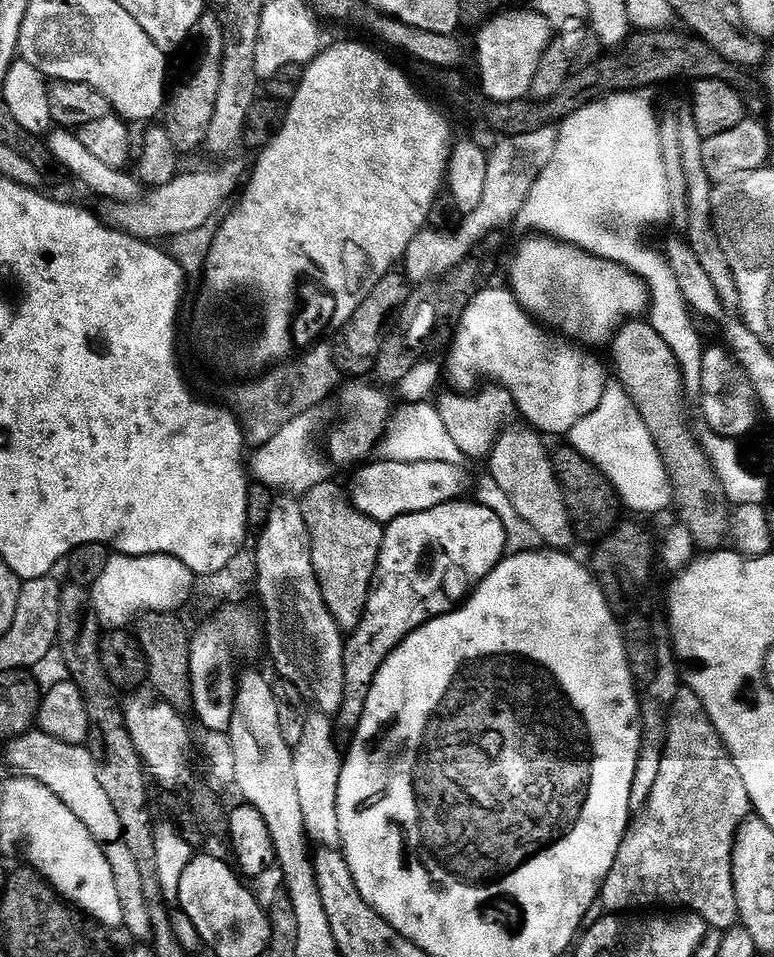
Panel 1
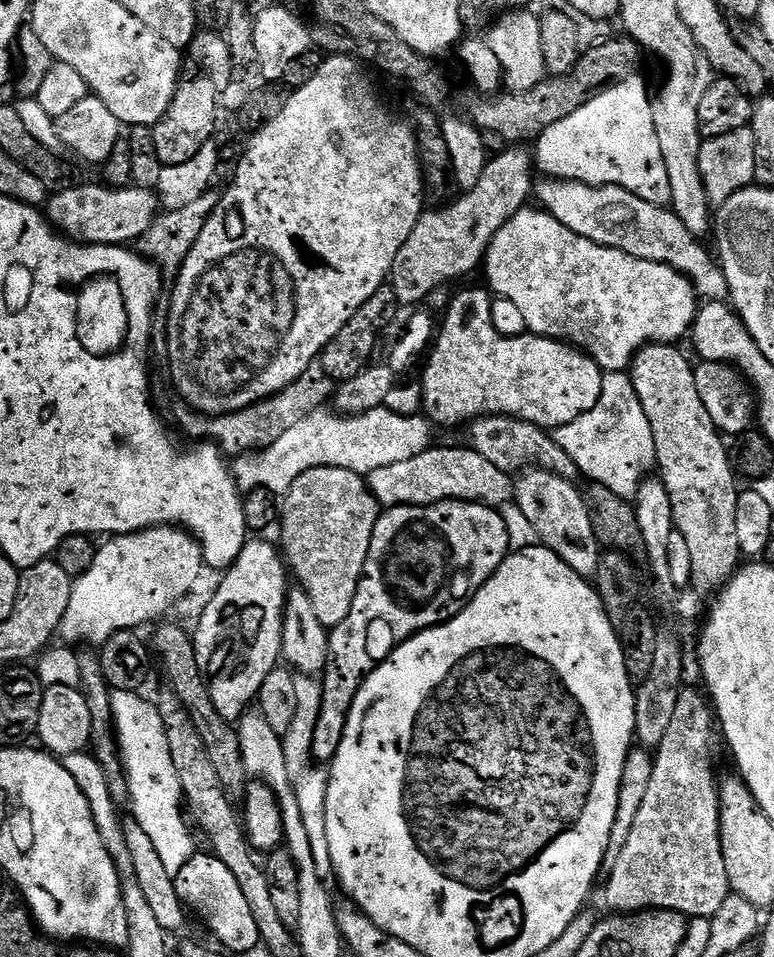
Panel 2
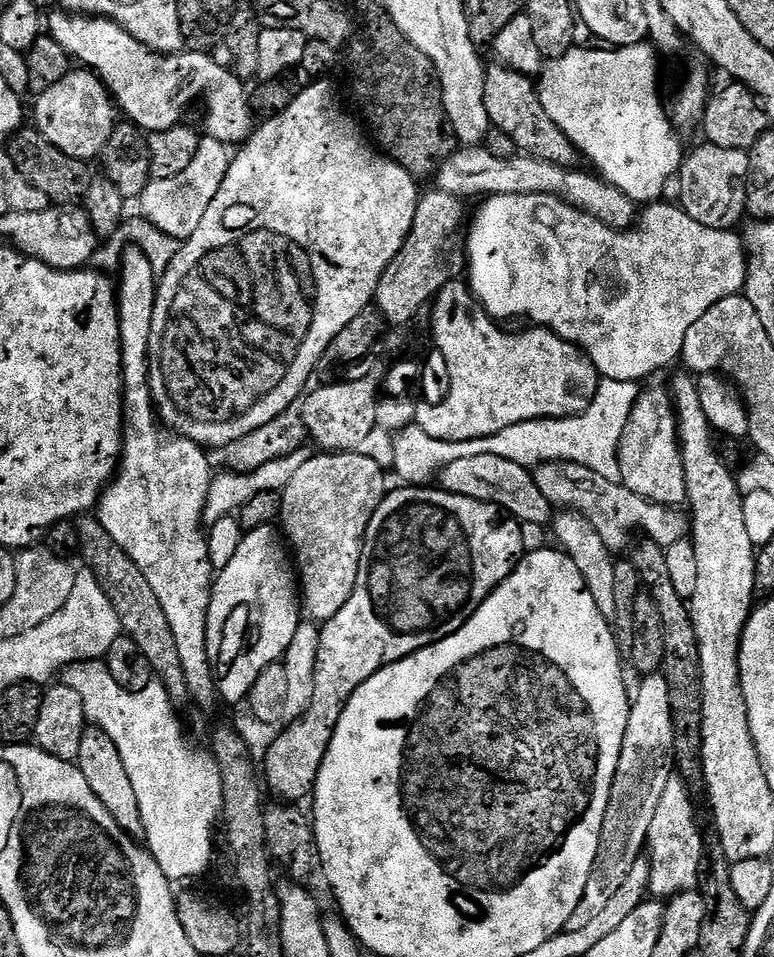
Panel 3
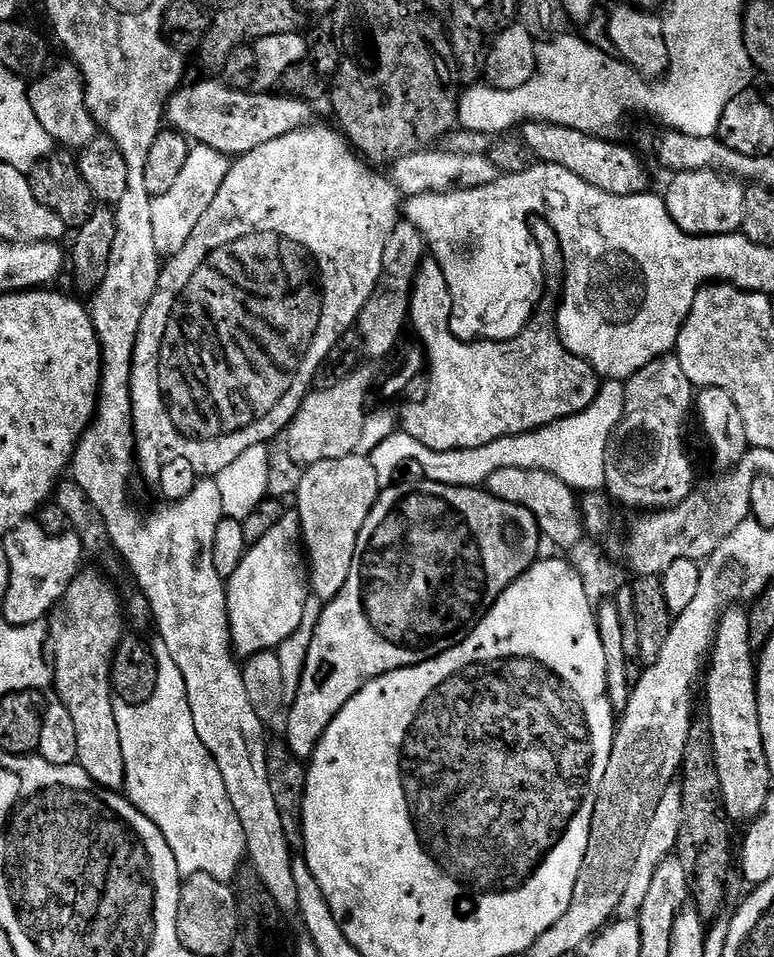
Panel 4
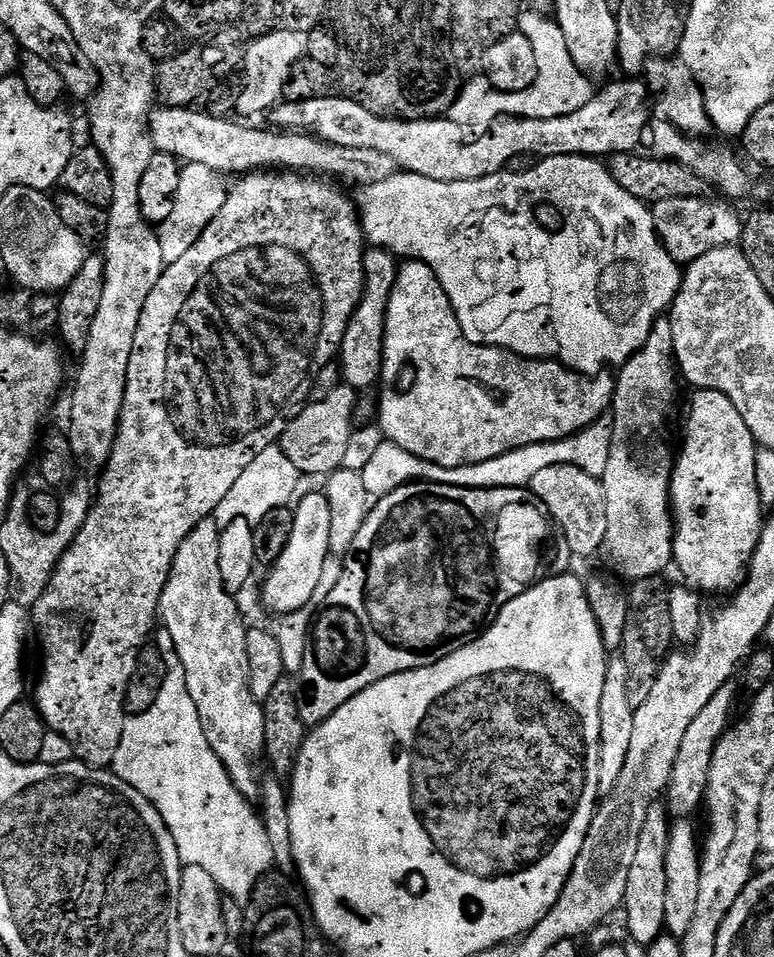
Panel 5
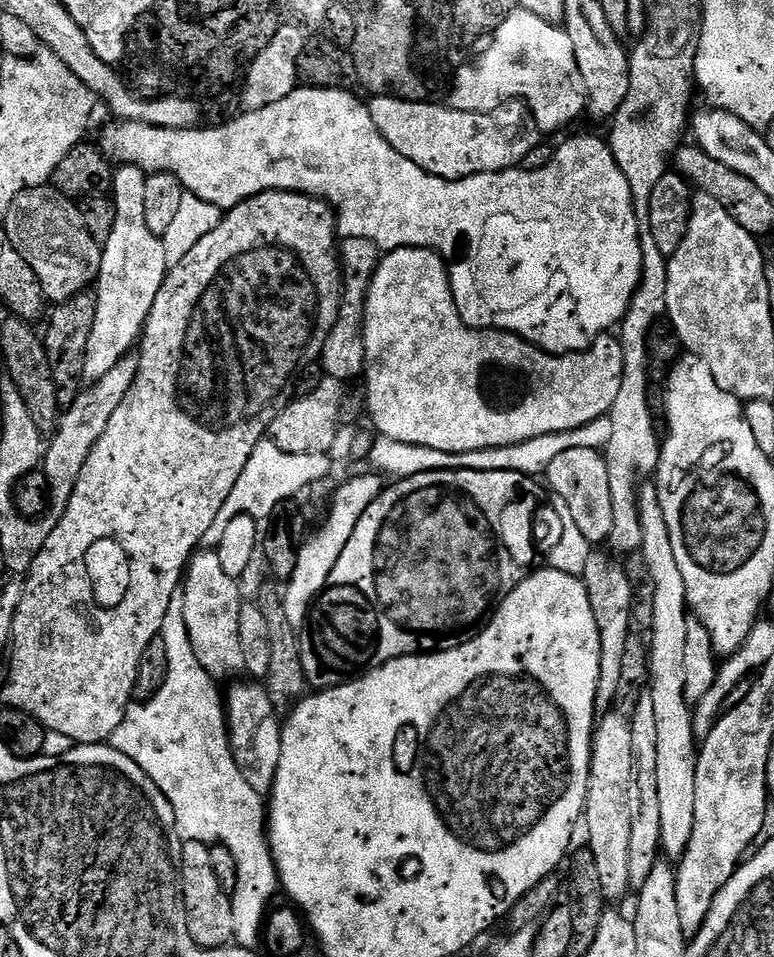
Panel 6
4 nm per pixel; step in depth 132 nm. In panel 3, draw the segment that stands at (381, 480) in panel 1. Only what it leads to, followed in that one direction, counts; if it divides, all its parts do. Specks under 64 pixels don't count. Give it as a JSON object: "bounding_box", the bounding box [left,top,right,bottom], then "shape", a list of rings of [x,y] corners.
{"bounding_box":[438,454,554,526],"shape":[[[478,454],[474,458],[458,458],[458,462],[450,462],[440,469],[438,484],[443,491],[453,492],[455,496],[474,498],[484,504],[497,504],[509,516],[516,517],[521,525],[538,523],[544,526],[554,515],[554,505],[546,502],[542,490],[538,490],[532,472],[518,462],[510,462],[494,454]]]}

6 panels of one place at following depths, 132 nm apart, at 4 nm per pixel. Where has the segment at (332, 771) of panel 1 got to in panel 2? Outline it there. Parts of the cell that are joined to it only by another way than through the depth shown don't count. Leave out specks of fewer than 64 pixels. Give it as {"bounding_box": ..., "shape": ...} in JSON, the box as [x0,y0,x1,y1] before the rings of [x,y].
{"bounding_box":[283,674,334,882],"shape":[[[312,674],[294,675],[297,707],[294,722],[290,730],[283,736],[284,753],[286,754],[286,770],[290,770],[290,782],[294,794],[298,798],[298,810],[302,810],[302,822],[306,826],[306,834],[310,841],[310,851],[314,858],[314,870],[318,870],[318,878],[326,882],[333,879],[334,873],[330,862],[330,842],[326,839],[326,794],[328,793],[329,773],[324,772],[319,763],[312,759],[314,746],[314,730],[318,727],[318,714],[322,710],[323,683]]]}

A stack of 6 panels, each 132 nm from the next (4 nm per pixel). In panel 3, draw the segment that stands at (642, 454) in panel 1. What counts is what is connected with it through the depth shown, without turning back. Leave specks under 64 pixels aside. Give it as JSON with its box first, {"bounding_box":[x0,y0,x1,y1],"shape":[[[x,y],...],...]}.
{"bounding_box":[392,379,642,486],"shape":[[[601,379],[592,405],[579,416],[566,416],[559,420],[531,420],[518,422],[514,426],[506,426],[493,436],[483,436],[481,440],[439,440],[430,438],[426,430],[413,422],[408,428],[395,433],[394,460],[392,468],[401,476],[408,486],[424,486],[428,480],[437,475],[441,468],[450,462],[458,462],[458,458],[474,458],[478,454],[494,454],[498,458],[506,458],[510,462],[518,462],[523,468],[535,469],[537,464],[546,462],[574,462],[578,466],[586,466],[586,470],[594,470],[594,474],[602,474],[602,478],[619,480],[618,446],[622,438],[622,430],[626,430],[626,422],[630,418],[630,410],[640,397],[642,388],[637,381],[618,382]]]}

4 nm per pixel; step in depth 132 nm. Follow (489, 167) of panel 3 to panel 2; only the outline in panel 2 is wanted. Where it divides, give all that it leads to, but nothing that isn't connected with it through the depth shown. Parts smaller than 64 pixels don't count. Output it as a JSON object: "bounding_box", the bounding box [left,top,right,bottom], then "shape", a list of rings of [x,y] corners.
{"bounding_box":[534,179,730,301],"shape":[[[537,179],[534,196],[540,199],[538,204],[543,211],[562,222],[562,226],[574,230],[574,234],[598,246],[622,250],[622,254],[630,254],[646,262],[670,265],[691,281],[699,299],[727,301],[730,298],[723,268],[669,207],[646,202],[646,198],[638,198],[638,194],[622,186],[584,184],[580,180]]]}

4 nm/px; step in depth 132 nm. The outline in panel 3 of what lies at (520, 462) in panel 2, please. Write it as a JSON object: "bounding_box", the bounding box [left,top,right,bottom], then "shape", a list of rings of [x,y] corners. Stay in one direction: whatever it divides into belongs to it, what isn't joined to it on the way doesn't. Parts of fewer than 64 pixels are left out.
{"bounding_box":[532,460,690,554],"shape":[[[561,460],[558,462],[546,462],[545,464],[536,465],[532,472],[532,477],[538,486],[538,490],[542,490],[546,502],[550,502],[560,510],[577,512],[586,522],[590,522],[590,526],[594,526],[594,530],[598,532],[598,538],[602,538],[602,542],[614,554],[620,554],[624,547],[625,551],[633,543],[634,535],[632,536],[632,532],[640,532],[636,534],[654,541],[663,549],[684,540],[689,535],[690,520],[685,513],[682,513],[683,515],[679,514],[679,509],[655,504],[652,500],[642,498],[630,491],[619,480],[602,478],[602,474],[594,474],[594,470],[586,470],[586,466],[578,466],[574,462],[562,462]]]}

